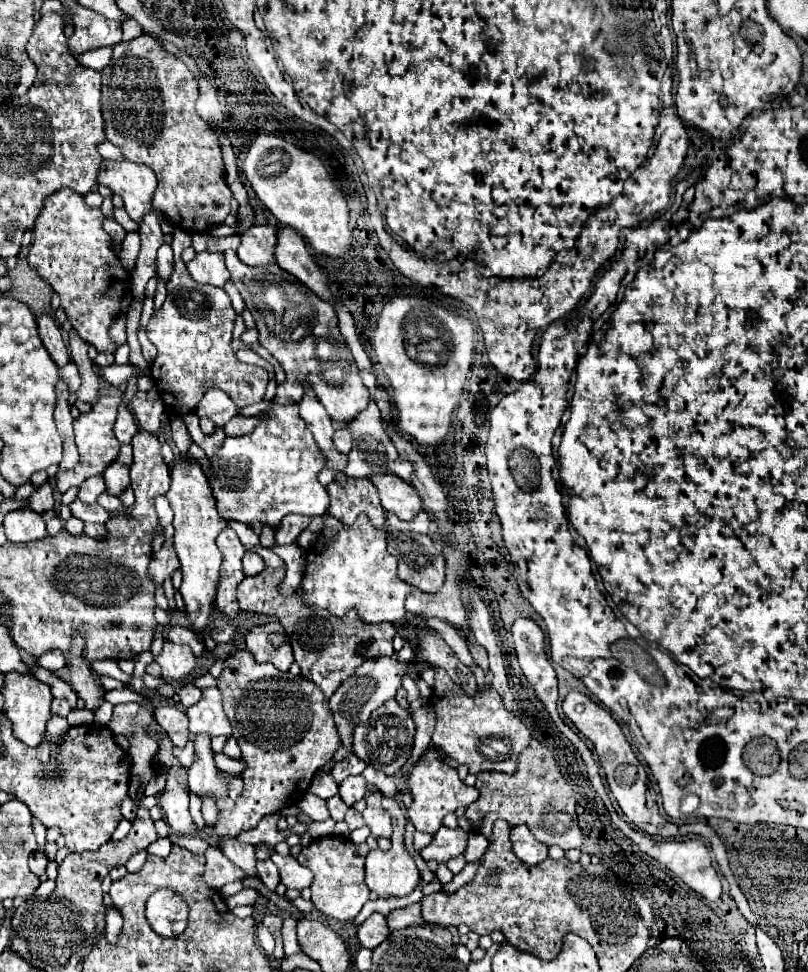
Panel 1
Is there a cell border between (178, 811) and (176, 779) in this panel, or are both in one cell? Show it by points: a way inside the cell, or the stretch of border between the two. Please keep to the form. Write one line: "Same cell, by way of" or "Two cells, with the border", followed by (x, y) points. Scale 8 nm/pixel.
Same cell, by way of (177, 794)

